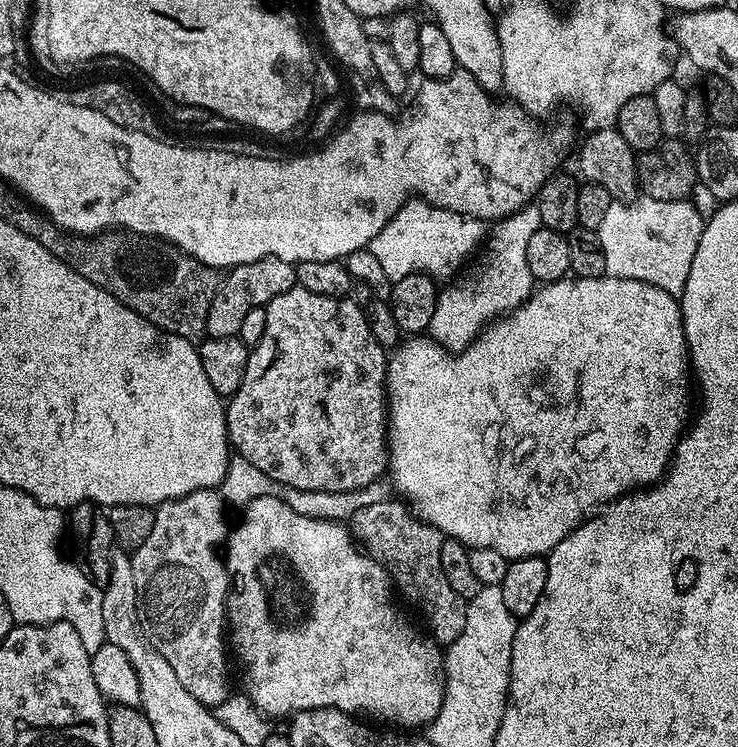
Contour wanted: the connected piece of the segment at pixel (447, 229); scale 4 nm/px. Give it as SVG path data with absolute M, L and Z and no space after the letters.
M409 198L397 210L394 218L390 218L386 226L382 226L380 233L372 239L370 247L374 258L378 258L382 270L386 270L393 282L415 272L422 272L440 282L448 282L475 252L477 255L485 239L485 221L463 216L454 210L436 208L419 198Z

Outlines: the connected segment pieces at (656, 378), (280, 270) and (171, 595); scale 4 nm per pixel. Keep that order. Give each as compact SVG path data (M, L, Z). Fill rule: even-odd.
M610 275L599 276L598 278L582 278L581 276L572 276L563 280L556 280L553 284L545 284L537 287L527 300L511 309L507 314L501 315L492 321L483 332L477 336L464 352L453 354L443 345L437 344L432 338L424 334L416 334L411 338L401 339L395 348L391 349L388 356L388 369L386 370L386 382L384 387L388 397L388 471L387 475L392 476L390 484L393 489L396 488L401 492L399 495L410 505L413 512L424 520L430 526L434 526L439 532L443 532L445 537L459 540L461 544L468 548L489 548L490 550L498 550L498 554L502 554L509 562L521 560L522 558L530 558L531 556L547 557L549 552L554 550L554 546L558 546L558 542L562 542L562 538L566 538L573 530L583 524L589 516L593 515L597 510L606 504L612 503L618 497L623 496L633 490L643 490L656 483L667 473L672 457L676 454L676 444L680 441L681 436L686 431L686 425L690 420L690 412L688 416L688 407L693 407L694 400L688 397L688 387L693 387L694 380L690 375L690 361L688 359L688 344L684 341L684 323L682 322L682 314L680 313L680 301L677 297L670 295L666 290L662 290L658 286L654 286L650 282L638 282L628 278L614 278Z
M267 256L258 258L258 262L246 262L231 269L221 279L218 290L214 294L214 302L210 302L210 314L206 318L208 327L207 335L214 338L226 338L227 336L240 336L240 327L244 319L252 311L263 309L278 294L286 294L286 290L297 287L296 265L286 262L282 258Z
M210 488L191 492L177 500L167 500L166 503L155 509L154 527L150 530L149 536L146 537L146 542L142 542L142 546L138 546L135 552L131 553L134 586L136 587L136 605L140 611L140 625L144 631L144 637L150 642L150 646L154 646L154 650L158 650L158 654L162 654L162 658L166 658L166 662L170 662L174 674L178 674L178 682L182 682L182 686L186 686L186 690L190 690L190 694L194 694L194 698L198 698L198 702L209 706L223 704L230 695L230 689L228 689L228 660L230 664L230 656L226 651L226 613L224 611L224 602L228 599L228 569L225 568L222 559L222 545L228 539L230 520L228 524L228 516L224 511L226 511L224 497L220 495L219 491Z

